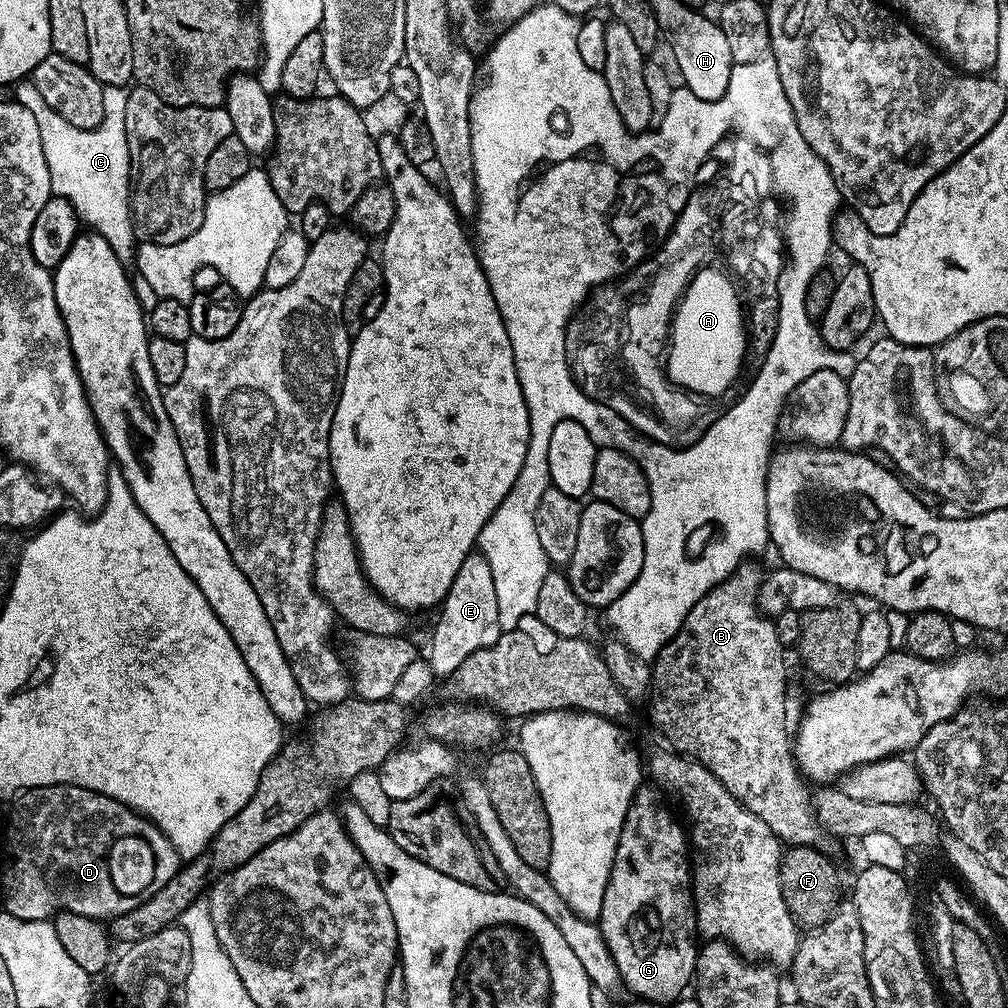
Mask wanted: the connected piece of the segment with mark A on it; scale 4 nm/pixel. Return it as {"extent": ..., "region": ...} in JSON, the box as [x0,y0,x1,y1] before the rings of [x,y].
{"extent":[664,272,742,429],"region":[[[712,272],[696,274],[682,289],[682,294],[677,294],[670,304],[668,332],[670,336],[666,336],[664,352],[664,384],[678,394],[702,398],[706,408],[702,428],[706,428],[708,418],[712,418],[712,428],[723,429],[725,425],[720,420],[720,390],[736,372],[742,352],[740,320],[728,282]]]}

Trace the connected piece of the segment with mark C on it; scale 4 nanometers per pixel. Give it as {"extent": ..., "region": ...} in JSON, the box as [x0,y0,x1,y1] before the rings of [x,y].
{"extent":[14,82,138,262],"region":[[[20,82],[15,85],[14,99],[18,104],[24,104],[30,114],[34,114],[34,122],[38,122],[38,138],[42,138],[42,154],[46,154],[46,166],[50,170],[50,186],[53,197],[69,200],[72,209],[81,221],[88,223],[91,231],[97,232],[106,242],[110,242],[110,250],[118,259],[125,262],[131,261],[136,255],[138,247],[138,233],[132,225],[132,202],[130,189],[132,186],[132,159],[126,142],[126,98],[129,94],[127,87],[110,88],[105,87],[102,106],[104,117],[97,128],[75,128],[66,122],[38,94],[38,90],[31,82]]]}

